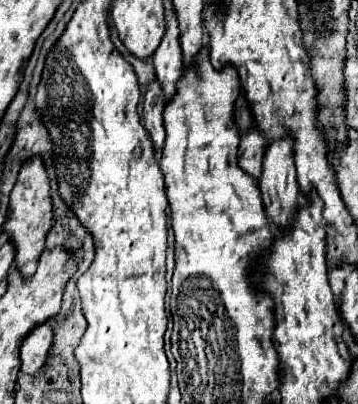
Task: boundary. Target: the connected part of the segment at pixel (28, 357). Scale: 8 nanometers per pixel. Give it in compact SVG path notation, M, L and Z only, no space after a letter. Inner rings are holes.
M42 323L38 327L34 327L22 347L20 347L20 359L22 359L22 371L28 375L34 375L36 371L40 371L40 367L46 363L48 359L48 351L52 347L52 327L48 323Z

